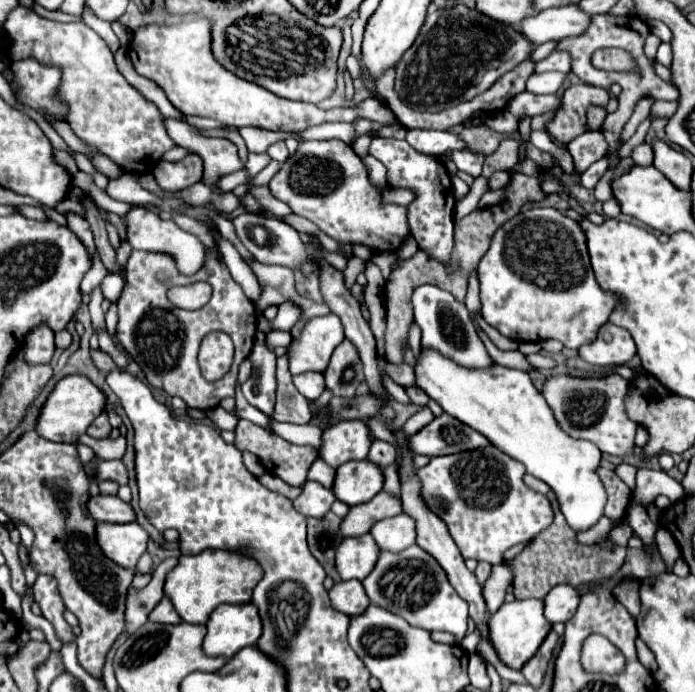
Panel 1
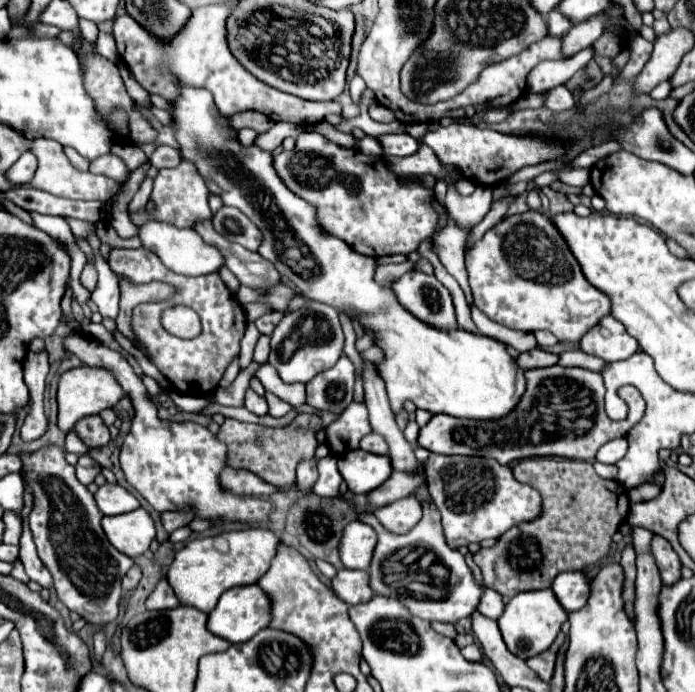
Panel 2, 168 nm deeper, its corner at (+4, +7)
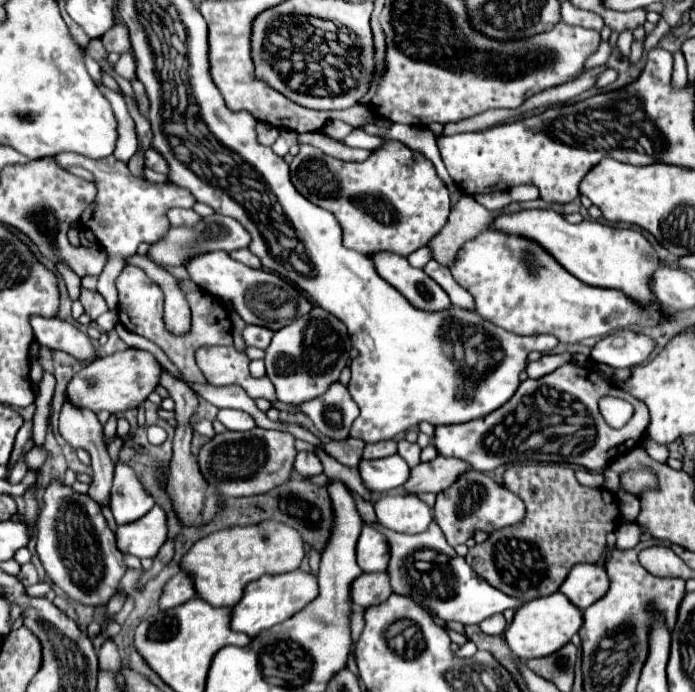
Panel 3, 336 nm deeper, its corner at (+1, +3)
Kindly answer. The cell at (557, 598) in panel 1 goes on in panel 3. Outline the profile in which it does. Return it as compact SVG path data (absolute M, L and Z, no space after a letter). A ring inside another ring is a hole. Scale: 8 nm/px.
M575 565L559 591L581 611L601 599L609 589L609 577L603 565Z

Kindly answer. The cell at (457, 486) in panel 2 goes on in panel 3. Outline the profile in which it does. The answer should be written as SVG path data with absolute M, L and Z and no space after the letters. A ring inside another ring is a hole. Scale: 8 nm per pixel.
M479 471L465 473L459 481L455 481L455 485L451 485L451 489L447 489L447 493L439 493L437 503L433 507L433 519L443 529L443 535L451 547L465 543L469 537L473 537L473 531L477 529L491 533L495 529L513 525L523 517L525 517L523 501L519 501L519 497L503 489L501 483L495 483L493 479L489 479Z

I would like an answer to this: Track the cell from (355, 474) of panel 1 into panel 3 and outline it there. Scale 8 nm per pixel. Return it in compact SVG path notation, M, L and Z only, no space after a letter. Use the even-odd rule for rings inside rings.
M391 455L387 459L373 459L373 461L361 461L359 473L363 483L377 493L385 493L391 489L401 487L409 479L409 465L403 457Z

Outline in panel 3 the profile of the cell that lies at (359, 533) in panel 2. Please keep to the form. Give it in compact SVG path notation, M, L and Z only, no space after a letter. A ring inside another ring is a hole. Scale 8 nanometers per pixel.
M365 525L357 543L357 563L363 571L385 571L389 565L389 545L383 533Z

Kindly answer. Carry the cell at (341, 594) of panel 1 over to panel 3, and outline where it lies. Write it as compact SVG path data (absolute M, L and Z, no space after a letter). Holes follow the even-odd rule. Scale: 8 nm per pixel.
M363 573L361 577L355 579L351 587L351 599L355 605L361 607L373 607L383 603L389 595L393 593L389 585L389 575L387 573Z

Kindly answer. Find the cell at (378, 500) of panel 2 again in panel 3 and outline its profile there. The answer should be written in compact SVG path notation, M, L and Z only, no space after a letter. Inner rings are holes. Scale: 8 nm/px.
M437 455L437 459L429 463L419 463L411 469L411 477L407 481L405 491L407 493L441 493L447 487L451 487L461 475L471 471L471 465L467 461L461 461L457 457L443 457Z

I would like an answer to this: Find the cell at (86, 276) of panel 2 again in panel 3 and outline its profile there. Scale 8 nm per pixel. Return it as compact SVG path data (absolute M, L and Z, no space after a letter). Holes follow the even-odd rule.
M81 289L79 301L83 303L83 309L85 309L85 313L89 315L91 321L95 321L99 315L103 315L107 311L107 303L103 303L103 297L99 297L97 291Z

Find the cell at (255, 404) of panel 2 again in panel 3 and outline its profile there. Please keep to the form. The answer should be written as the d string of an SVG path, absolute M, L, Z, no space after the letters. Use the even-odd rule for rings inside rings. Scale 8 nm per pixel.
M221 409L217 419L229 429L229 431L251 431L255 427L255 421L243 413L243 411L235 411L235 409Z

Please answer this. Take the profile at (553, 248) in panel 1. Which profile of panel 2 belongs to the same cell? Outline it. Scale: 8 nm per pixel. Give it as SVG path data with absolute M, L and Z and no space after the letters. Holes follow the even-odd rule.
M528 211L502 219L466 253L466 269L474 305L508 329L530 333L546 329L562 343L578 343L600 317L610 313L610 299L588 283L562 233L544 213ZM538 271L548 271L546 279Z

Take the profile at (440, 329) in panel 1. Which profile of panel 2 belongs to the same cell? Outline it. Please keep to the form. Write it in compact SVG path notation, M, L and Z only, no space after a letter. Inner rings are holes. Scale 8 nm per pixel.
M410 271L392 289L400 305L420 321L444 331L458 329L452 295L434 275Z

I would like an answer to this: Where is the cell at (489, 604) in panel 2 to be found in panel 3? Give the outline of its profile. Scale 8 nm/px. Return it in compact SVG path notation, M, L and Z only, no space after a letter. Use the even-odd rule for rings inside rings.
M495 615L495 617L489 617L487 621L481 623L481 629L483 633L487 635L501 635L505 631L507 623L505 623L505 617L503 615Z

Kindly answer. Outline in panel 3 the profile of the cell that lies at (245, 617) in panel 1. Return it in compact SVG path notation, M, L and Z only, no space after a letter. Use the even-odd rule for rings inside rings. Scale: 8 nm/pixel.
M295 569L291 573L281 573L281 575L263 575L261 579L247 585L241 603L233 607L231 627L249 637L255 637L263 629L269 629L269 627L293 617L299 609L303 609L307 603L311 603L317 597L317 593L319 593L317 577L303 569Z

